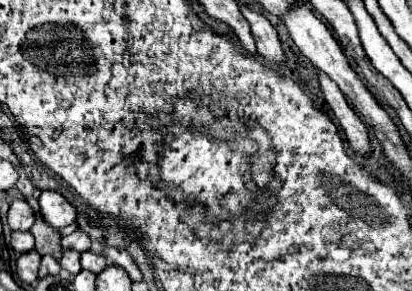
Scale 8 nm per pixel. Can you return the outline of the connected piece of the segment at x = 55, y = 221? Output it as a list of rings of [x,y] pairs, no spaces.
[[[42,191],[38,197],[40,213],[48,225],[54,229],[64,229],[76,221],[76,209],[56,191]]]

